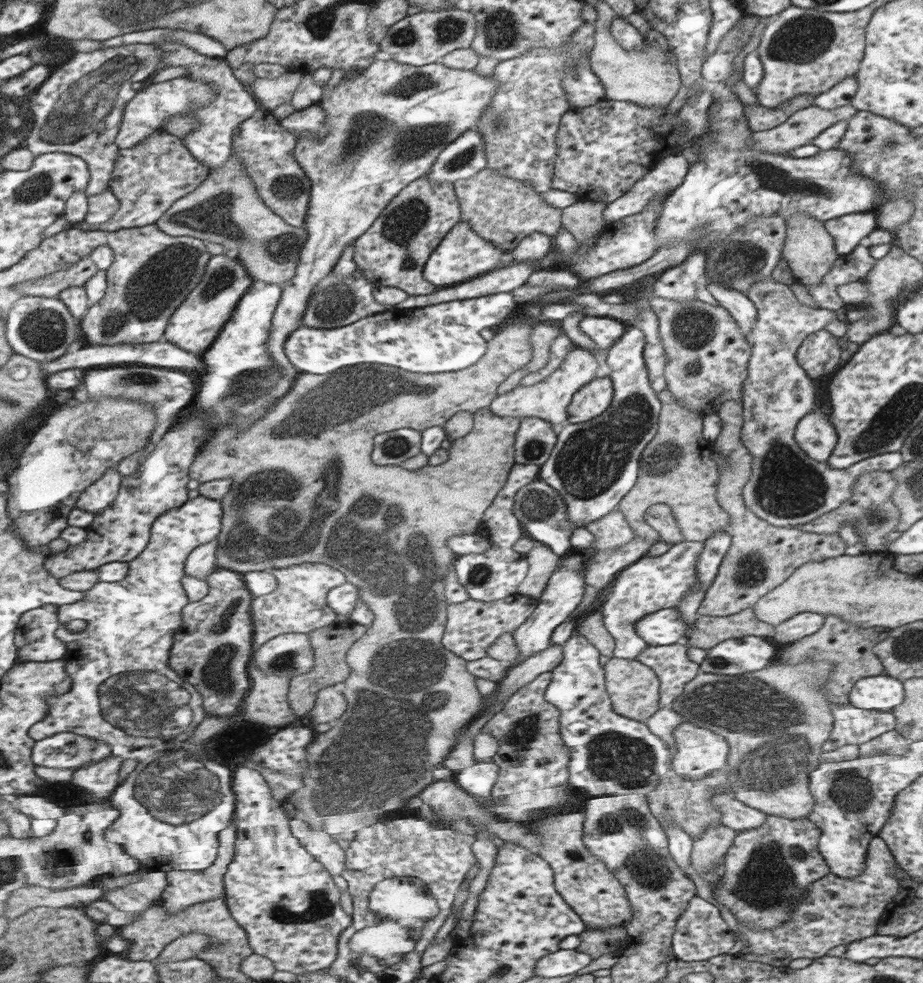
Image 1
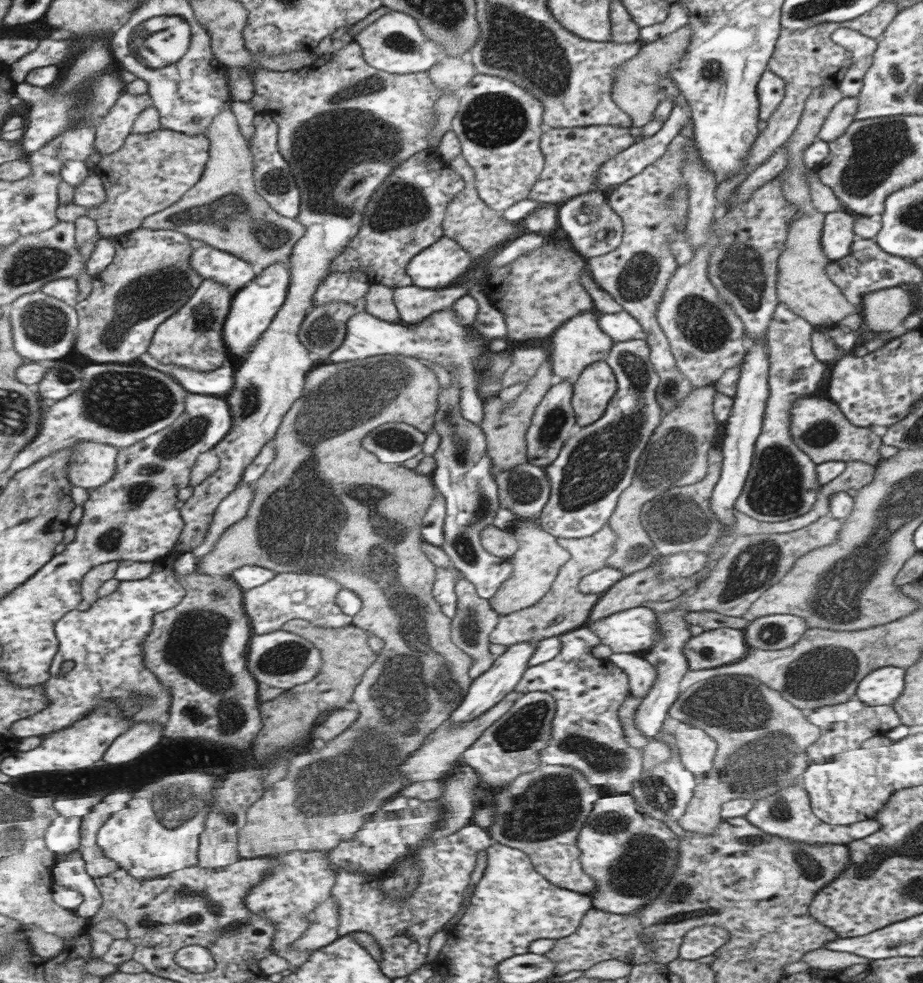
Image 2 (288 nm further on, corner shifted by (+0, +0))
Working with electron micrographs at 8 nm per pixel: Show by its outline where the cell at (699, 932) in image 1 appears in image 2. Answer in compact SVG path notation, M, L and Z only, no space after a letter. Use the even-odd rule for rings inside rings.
M699 926L691 928L683 934L681 946L679 946L679 958L681 960L699 960L705 956L713 956L721 946L725 946L731 940L731 934L717 926Z

